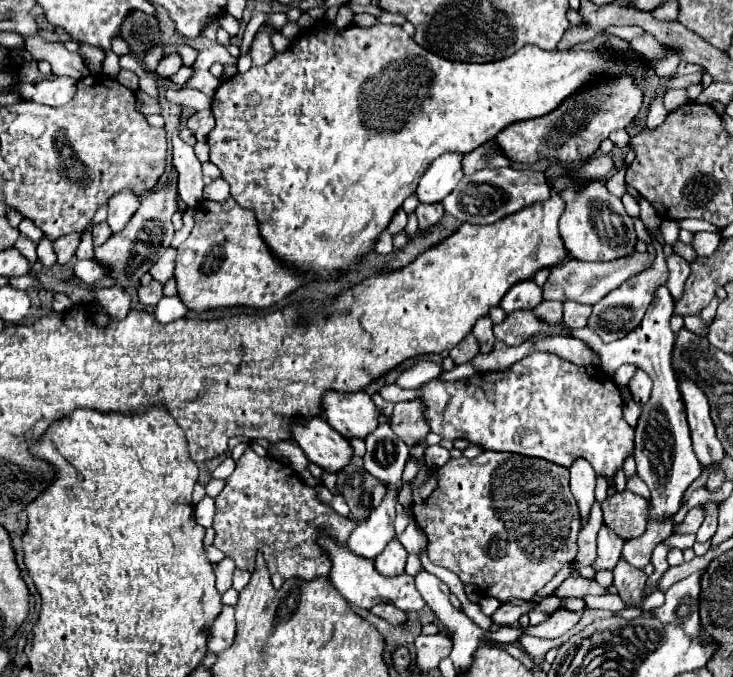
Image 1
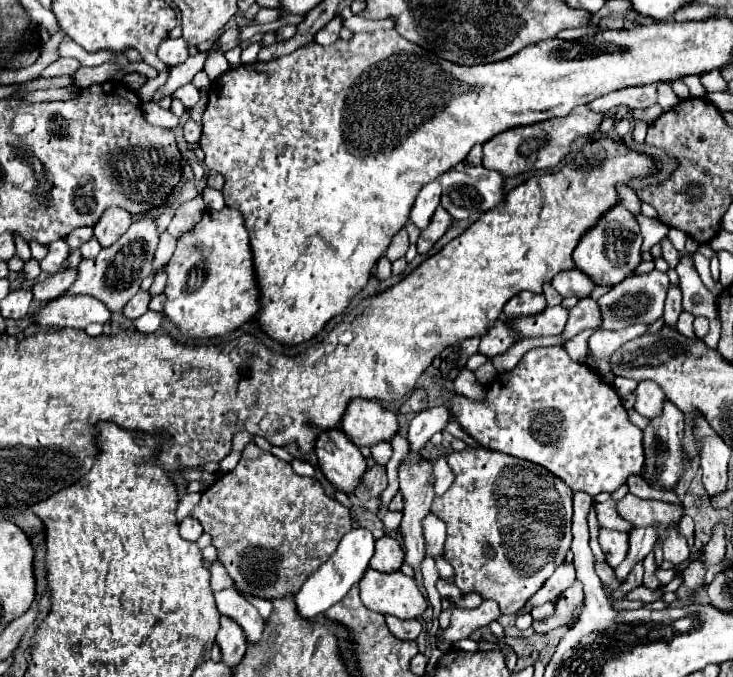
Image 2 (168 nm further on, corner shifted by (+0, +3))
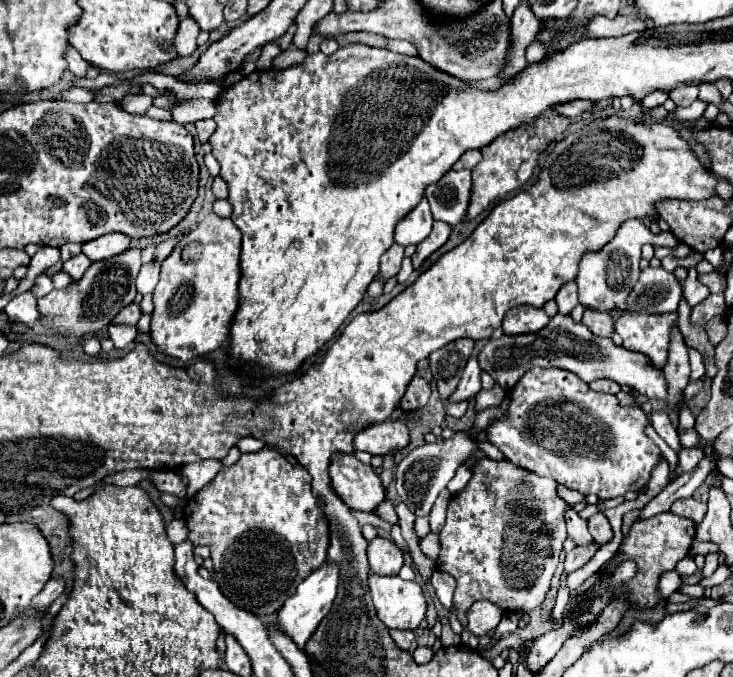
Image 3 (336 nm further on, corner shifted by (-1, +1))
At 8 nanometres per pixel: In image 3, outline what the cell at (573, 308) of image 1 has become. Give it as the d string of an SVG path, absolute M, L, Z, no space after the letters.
M586 309L582 323L584 323L594 335L600 335L600 337L612 337L612 333L614 333L614 321L612 321L612 315L610 315L610 313Z

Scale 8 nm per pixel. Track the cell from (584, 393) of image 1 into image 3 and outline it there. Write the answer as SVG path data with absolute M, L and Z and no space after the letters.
M540 367L530 369L530 371L518 381L518 385L512 389L510 395L512 395L512 401L510 401L510 407L508 407L508 419L496 421L496 423L488 429L488 441L490 441L492 445L496 445L496 447L504 453L504 457L506 457L508 461L512 461L514 465L520 465L522 469L528 469L528 471L532 471L532 473L536 473L536 475L552 477L556 483L562 483L562 485L566 485L568 489L580 491L580 493L584 493L584 495L594 493L594 495L598 495L598 499L612 499L612 497L620 497L620 495L624 495L624 493L628 493L628 491L640 491L640 489L644 489L644 485L648 483L648 479L650 479L654 467L656 467L656 465L660 463L660 459L662 459L662 457L660 457L660 449L656 447L656 443L644 433L644 429L646 429L646 425L648 425L648 417L646 417L646 413L644 413L638 405L620 405L618 399L616 399L616 395L592 391L578 375L572 375L570 371L564 371L564 369L540 369Z

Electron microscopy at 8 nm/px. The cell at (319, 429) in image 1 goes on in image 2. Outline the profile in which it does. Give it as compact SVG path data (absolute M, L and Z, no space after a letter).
M341 429L321 431L315 441L315 455L319 459L319 469L335 489L353 493L359 485L361 475L367 469L365 457L359 447Z

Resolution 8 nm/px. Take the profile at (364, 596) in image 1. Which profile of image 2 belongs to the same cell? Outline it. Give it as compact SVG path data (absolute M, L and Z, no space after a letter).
M367 569L359 581L359 593L365 607L401 619L415 619L427 609L427 599L421 595L415 579L401 571L381 573Z

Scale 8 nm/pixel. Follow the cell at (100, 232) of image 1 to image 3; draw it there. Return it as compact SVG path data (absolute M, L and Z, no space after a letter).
M78 255L78 257L74 257L74 259L68 259L68 261L64 263L62 271L68 273L72 281L78 281L88 267L90 267L90 259L88 259L86 255Z

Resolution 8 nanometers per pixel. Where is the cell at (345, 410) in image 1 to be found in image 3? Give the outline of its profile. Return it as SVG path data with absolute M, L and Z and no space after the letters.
M384 421L360 431L354 439L356 451L370 455L394 455L408 445L408 427L402 421Z

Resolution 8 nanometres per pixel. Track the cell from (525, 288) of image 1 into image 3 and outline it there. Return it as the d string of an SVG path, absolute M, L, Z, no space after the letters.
M514 307L506 313L502 329L504 335L524 335L524 333L536 333L540 331L546 323L550 321L550 317L544 313L544 309L538 307Z

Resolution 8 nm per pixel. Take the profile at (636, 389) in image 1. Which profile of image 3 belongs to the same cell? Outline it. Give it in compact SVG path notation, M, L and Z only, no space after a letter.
M656 411L656 413L652 413L652 427L656 429L656 433L676 451L676 453L680 453L680 449L682 449L682 445L680 445L680 439L678 439L678 431L676 431L676 427L672 427L672 423L670 423L670 419L668 419L668 413L666 411Z

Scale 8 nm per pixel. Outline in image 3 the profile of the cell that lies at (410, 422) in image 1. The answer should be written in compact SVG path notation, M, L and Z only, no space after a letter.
M414 375L410 381L410 387L400 399L400 407L404 411L416 411L428 403L428 397L430 397L430 385L420 375Z

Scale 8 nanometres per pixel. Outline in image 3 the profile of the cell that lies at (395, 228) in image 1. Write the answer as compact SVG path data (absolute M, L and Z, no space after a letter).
M392 245L380 259L380 271L376 275L378 281L386 283L390 277L394 277L400 271L400 263L404 259L404 247L402 245Z

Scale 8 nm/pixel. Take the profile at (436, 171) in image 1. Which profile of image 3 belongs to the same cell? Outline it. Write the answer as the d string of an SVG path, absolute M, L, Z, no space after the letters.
M422 199L398 225L396 225L396 235L394 235L394 243L398 245L418 245L420 241L424 241L432 229L432 213L430 213L430 205L426 199Z

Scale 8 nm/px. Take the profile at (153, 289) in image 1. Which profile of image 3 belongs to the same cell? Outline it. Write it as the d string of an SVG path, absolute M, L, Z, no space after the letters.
M132 303L132 305L124 307L124 311L120 311L120 313L118 313L118 315L112 319L112 323L122 323L122 325L136 325L136 323L138 323L138 319L140 319L140 315L142 315L140 307L138 307L136 303Z

